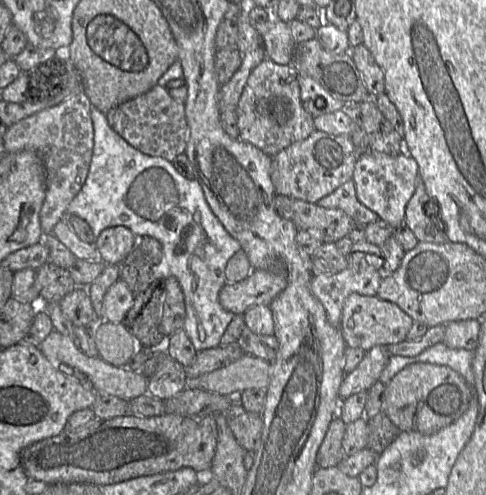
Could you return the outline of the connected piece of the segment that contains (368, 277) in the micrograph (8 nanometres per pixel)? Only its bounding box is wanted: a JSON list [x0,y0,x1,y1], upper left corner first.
[310,266,383,328]

